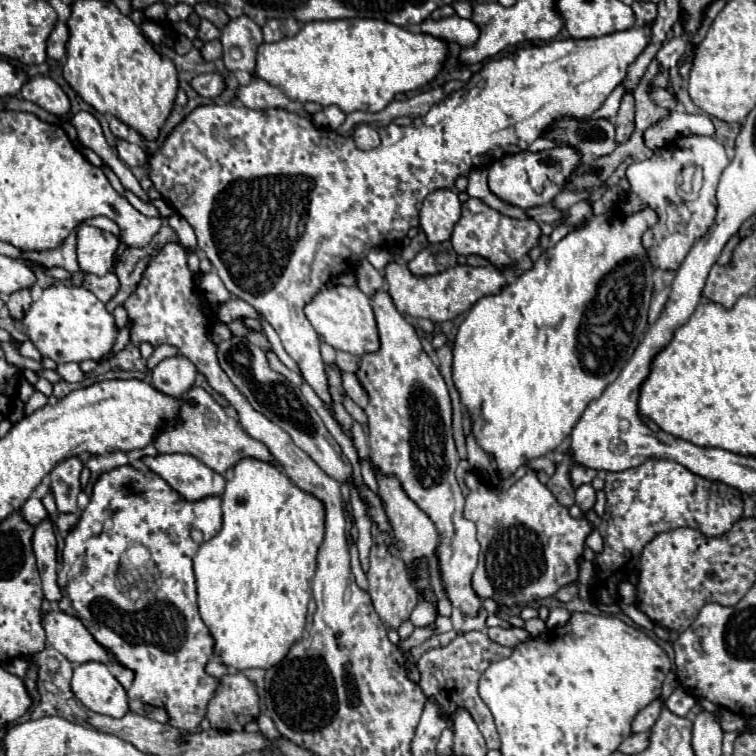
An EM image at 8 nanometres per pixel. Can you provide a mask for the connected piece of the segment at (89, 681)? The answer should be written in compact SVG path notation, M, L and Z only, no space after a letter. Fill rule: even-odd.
M86 662L74 668L72 692L92 712L122 718L128 714L128 696L106 664Z

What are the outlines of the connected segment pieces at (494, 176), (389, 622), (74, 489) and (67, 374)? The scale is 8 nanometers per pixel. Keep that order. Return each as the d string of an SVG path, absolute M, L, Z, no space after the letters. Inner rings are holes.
M568 144L556 146L552 150L544 152L520 152L506 156L498 162L494 162L488 168L488 184L490 190L504 202L518 206L522 210L534 208L534 206L544 206L554 200L558 192L562 192L572 176L572 172L578 168L578 162L582 158L582 152L578 148L572 148Z
M372 544L370 548L370 568L366 572L368 578L368 590L372 596L372 604L376 612L380 614L382 622L386 628L396 630L402 622L410 618L410 612L416 604L416 594L414 588L410 588L410 580L406 576L406 566L400 558L392 556L386 544Z
M78 456L66 458L50 472L52 488L58 504L58 512L72 514L76 512L76 498L80 494L80 472L84 464Z
M58 364L56 372L66 382L80 382L80 380L84 380L84 374L82 374L82 370L80 370L78 364Z

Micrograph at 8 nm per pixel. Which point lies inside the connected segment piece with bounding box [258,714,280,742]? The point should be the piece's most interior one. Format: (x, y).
(266, 725)

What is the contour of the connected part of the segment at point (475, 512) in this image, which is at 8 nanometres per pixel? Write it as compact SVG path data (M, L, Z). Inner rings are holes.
M468 472L464 482L470 490L464 516L476 524L480 542L480 560L472 576L472 588L480 598L492 598L508 608L532 604L578 580L578 560L592 524L572 518L534 472L516 480L506 492L488 488L474 472Z

